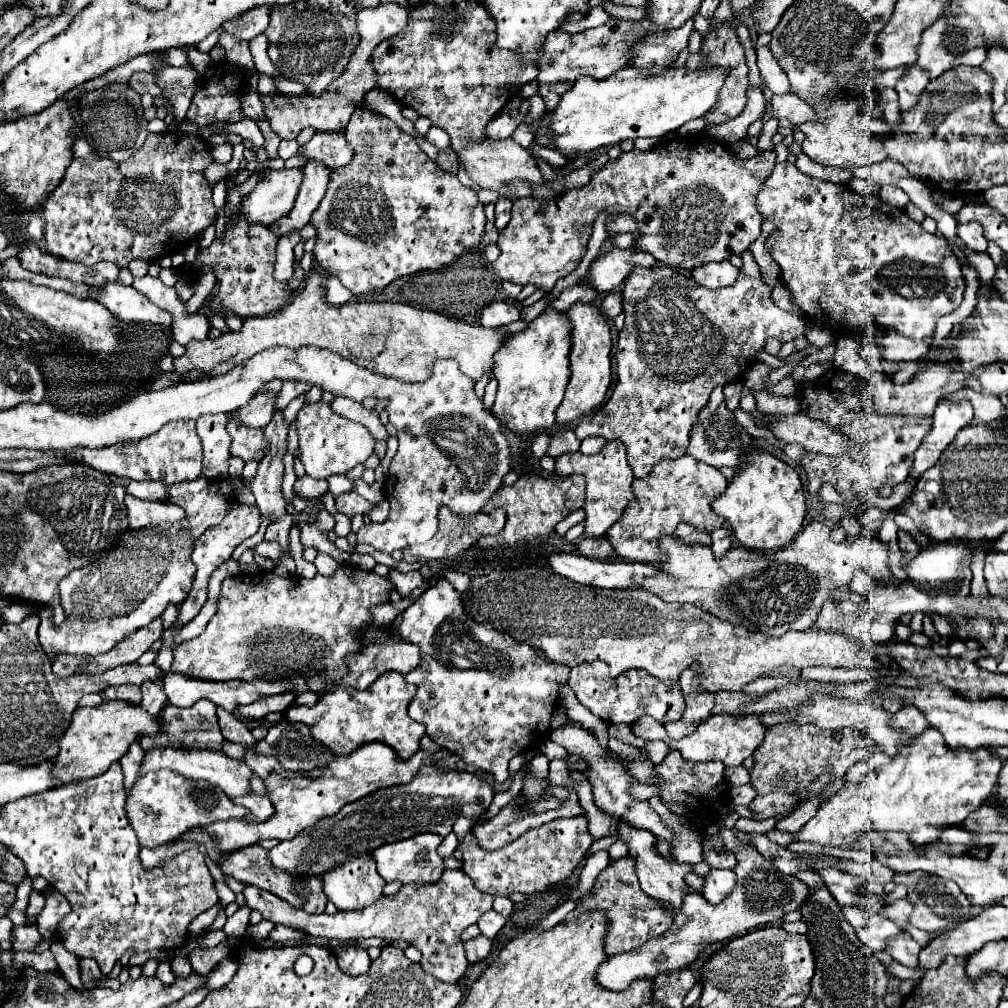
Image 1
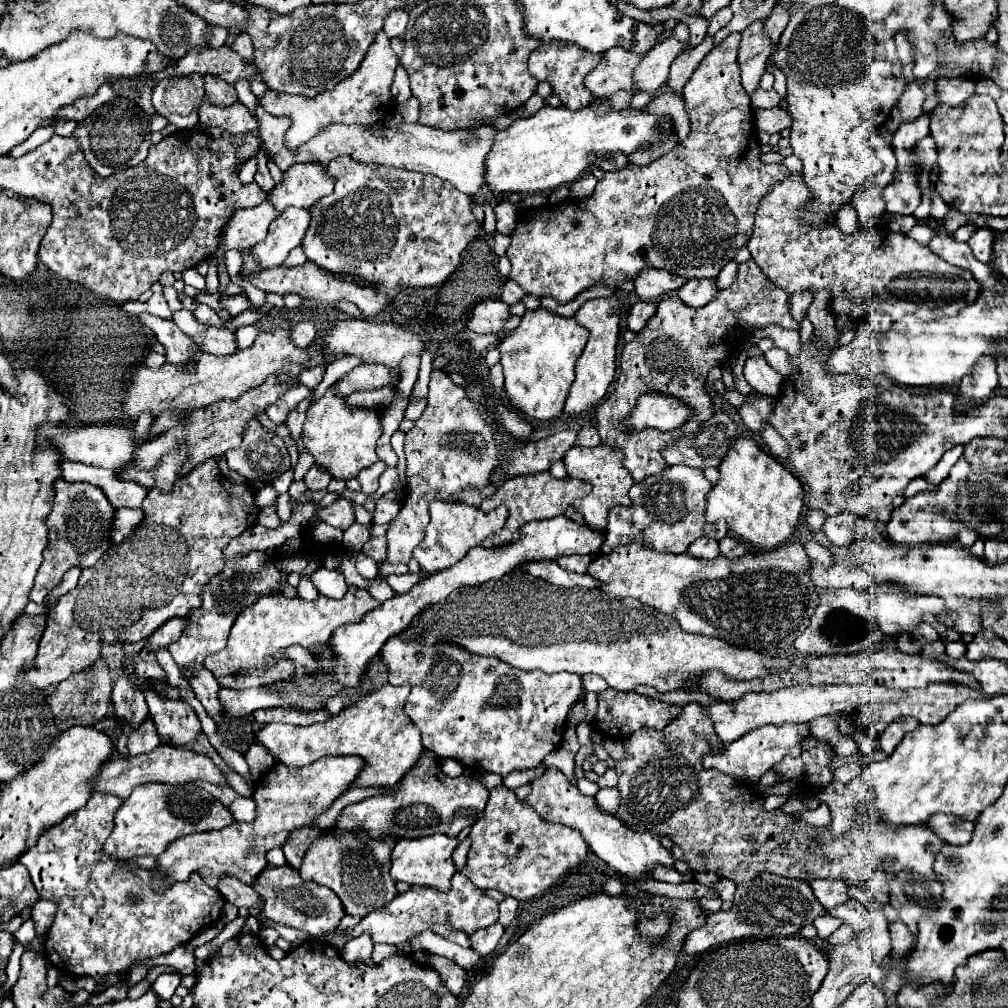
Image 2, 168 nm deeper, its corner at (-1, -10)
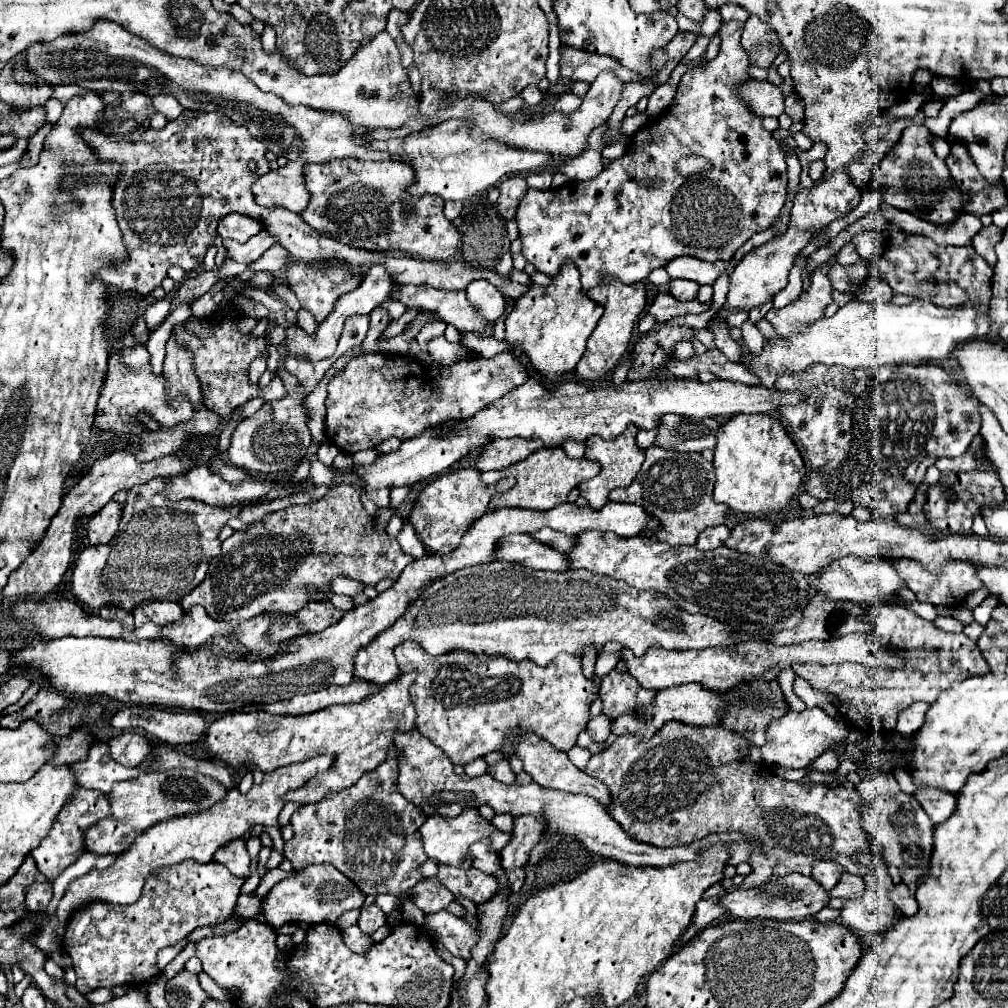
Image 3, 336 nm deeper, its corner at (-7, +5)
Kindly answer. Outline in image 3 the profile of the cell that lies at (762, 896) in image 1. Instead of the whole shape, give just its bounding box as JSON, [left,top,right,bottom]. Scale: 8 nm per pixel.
[721,873,829,921]

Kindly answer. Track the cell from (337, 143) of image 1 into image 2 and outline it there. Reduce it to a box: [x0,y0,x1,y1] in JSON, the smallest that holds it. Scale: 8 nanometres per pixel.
[271,162,335,212]

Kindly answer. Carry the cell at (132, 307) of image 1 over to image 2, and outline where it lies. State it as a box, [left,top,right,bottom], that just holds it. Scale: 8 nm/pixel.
[139,314,199,364]

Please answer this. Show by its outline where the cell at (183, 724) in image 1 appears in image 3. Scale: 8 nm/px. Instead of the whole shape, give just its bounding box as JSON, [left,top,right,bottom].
[133,601,183,627]

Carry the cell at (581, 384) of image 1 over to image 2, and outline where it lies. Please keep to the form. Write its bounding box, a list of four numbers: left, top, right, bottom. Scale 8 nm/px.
[565,298,619,414]

